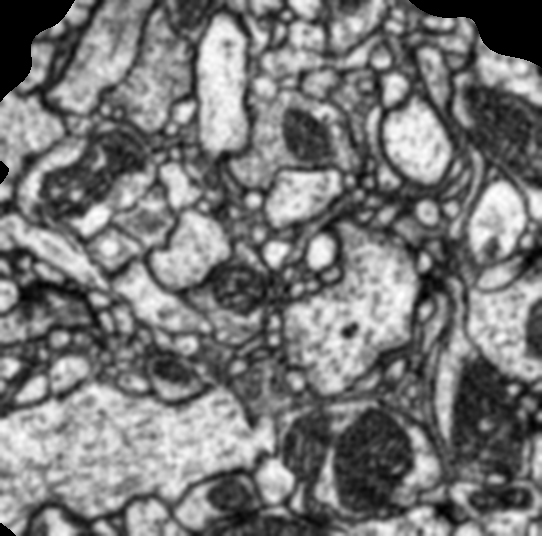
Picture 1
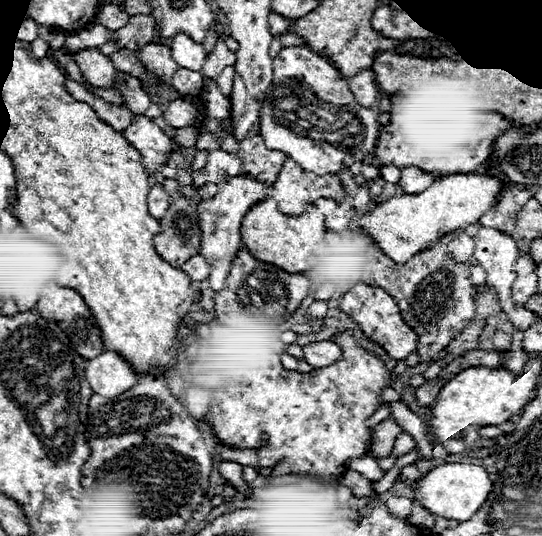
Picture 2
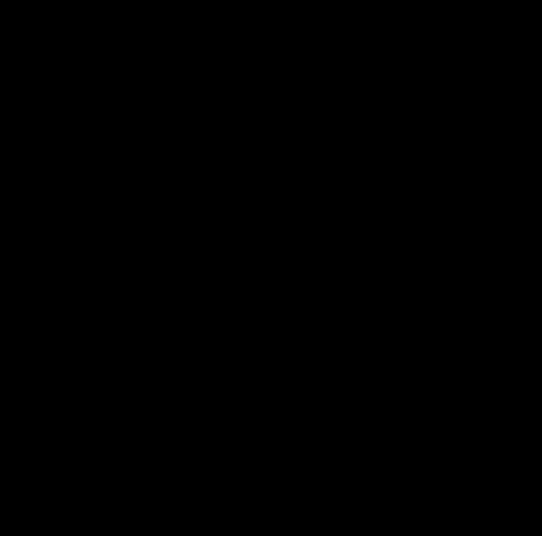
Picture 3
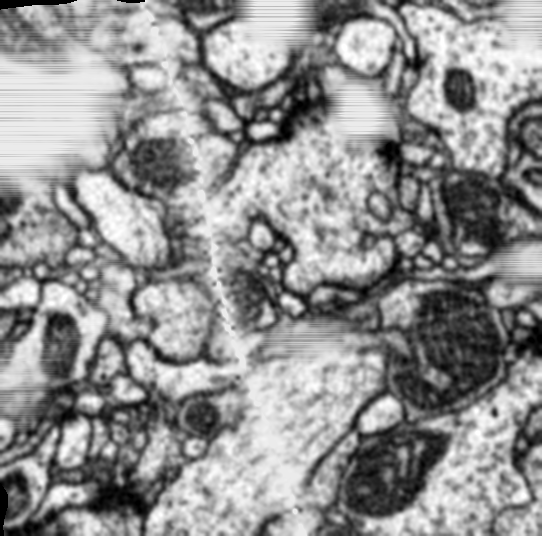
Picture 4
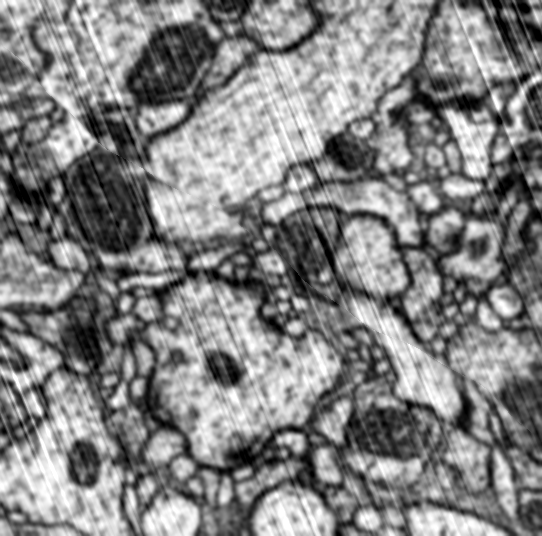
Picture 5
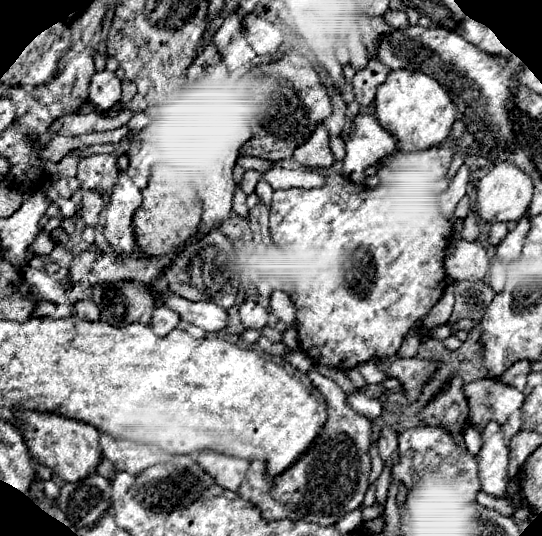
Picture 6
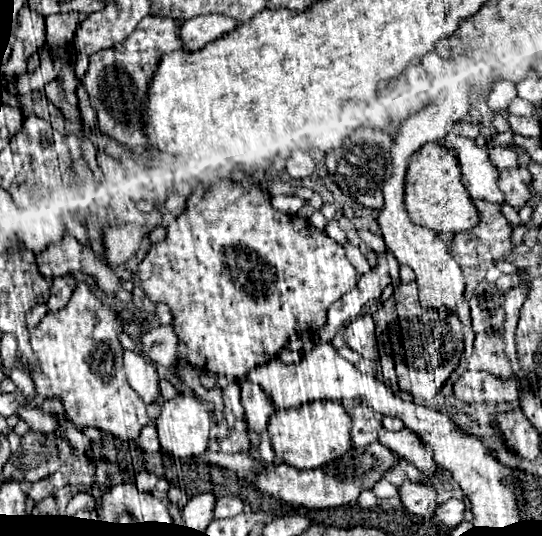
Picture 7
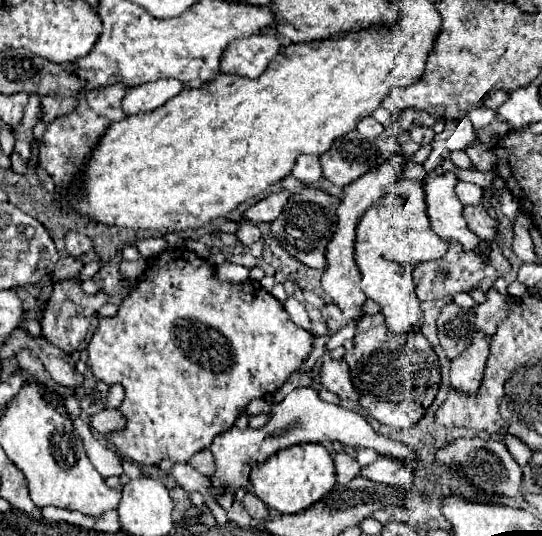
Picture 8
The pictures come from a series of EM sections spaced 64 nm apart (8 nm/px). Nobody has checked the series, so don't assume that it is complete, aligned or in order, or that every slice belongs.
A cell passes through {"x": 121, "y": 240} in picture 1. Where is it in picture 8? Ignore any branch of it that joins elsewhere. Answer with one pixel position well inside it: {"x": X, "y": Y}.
{"x": 479, "y": 222}

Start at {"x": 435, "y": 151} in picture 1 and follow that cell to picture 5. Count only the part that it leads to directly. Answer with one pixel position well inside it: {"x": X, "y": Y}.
{"x": 292, "y": 521}

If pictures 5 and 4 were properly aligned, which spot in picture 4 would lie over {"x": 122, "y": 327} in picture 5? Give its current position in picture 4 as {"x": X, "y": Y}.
{"x": 432, "y": 225}

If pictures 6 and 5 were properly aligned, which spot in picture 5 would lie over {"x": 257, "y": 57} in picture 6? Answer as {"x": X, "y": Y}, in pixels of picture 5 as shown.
{"x": 445, "y": 453}

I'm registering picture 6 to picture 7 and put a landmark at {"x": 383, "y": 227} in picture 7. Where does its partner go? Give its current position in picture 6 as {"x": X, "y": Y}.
{"x": 227, "y": 216}

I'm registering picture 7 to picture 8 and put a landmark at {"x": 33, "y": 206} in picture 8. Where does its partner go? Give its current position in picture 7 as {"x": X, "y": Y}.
{"x": 75, "y": 130}

